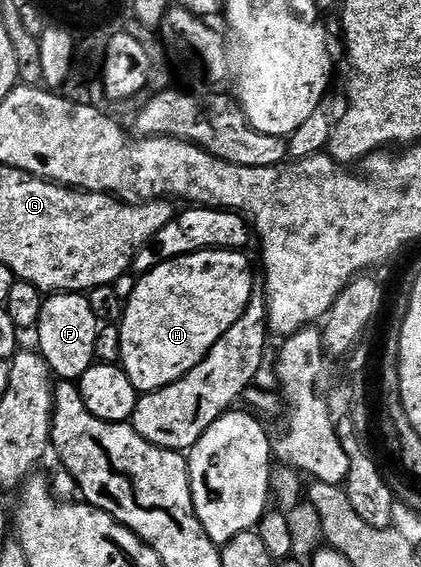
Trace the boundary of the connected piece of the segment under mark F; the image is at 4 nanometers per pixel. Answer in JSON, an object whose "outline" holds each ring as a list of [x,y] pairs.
{"outline":[[[54,293],[44,298],[44,305],[35,328],[35,345],[54,378],[80,382],[84,373],[95,364],[98,328],[99,319],[95,311],[91,311],[91,303],[86,294]]]}

